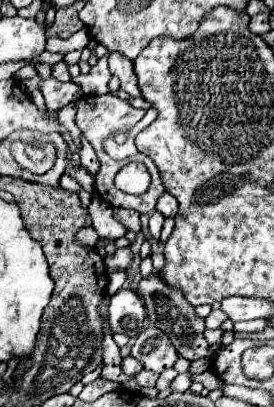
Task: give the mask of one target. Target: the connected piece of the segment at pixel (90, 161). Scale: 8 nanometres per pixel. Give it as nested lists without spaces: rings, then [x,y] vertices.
[[[80,137],[80,141],[82,141],[82,151],[80,151],[80,165],[90,173],[90,175],[96,175],[98,173],[98,157],[96,157],[96,153],[94,153],[94,149],[92,149],[92,145],[84,139],[84,137]]]

